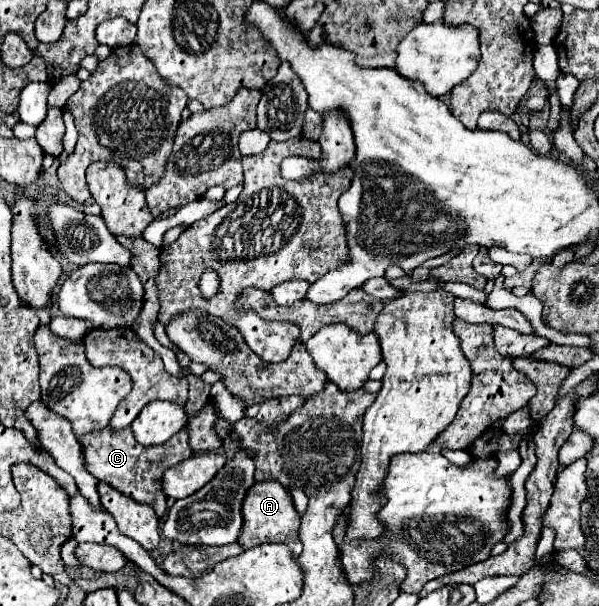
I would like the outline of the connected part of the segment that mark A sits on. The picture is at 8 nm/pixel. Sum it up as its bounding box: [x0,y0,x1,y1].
[239,481,303,557]

